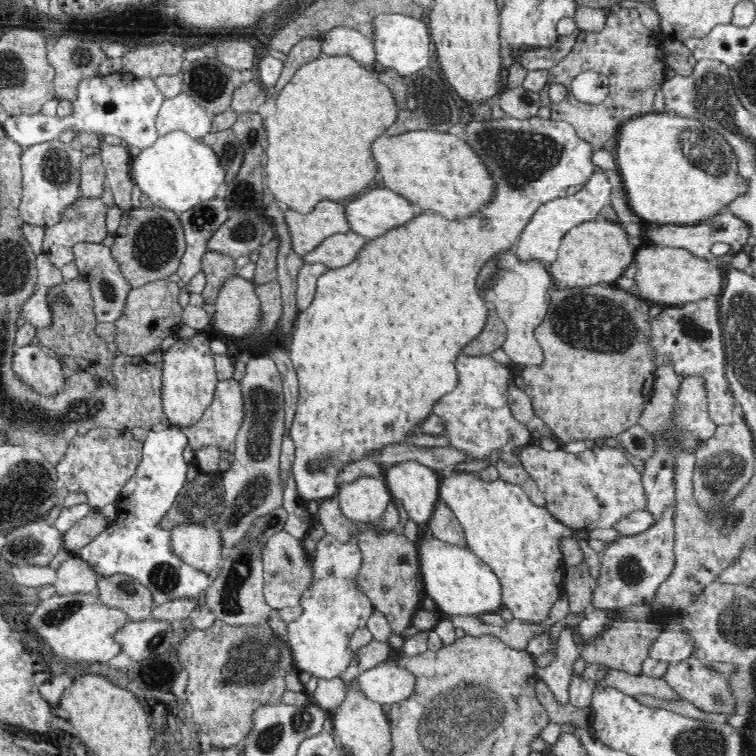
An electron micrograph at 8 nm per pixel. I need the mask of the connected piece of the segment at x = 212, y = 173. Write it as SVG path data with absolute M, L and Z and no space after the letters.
M182 130L158 135L149 147L142 147L130 155L129 173L134 184L154 204L174 212L184 212L194 205L213 199L224 186L226 169L220 167L220 159L214 149L191 138Z

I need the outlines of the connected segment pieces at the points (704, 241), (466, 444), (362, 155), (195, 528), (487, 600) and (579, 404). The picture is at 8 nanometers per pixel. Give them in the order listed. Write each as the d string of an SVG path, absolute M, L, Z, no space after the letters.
M728 208L720 209L717 215L703 220L698 226L654 226L651 223L644 224L645 244L653 247L674 247L687 250L698 258L712 258L712 246L714 244L728 244L729 253L734 255L746 246L750 230L745 221L733 216Z
M460 353L454 359L457 370L457 387L446 394L446 400L434 406L434 414L440 417L446 428L450 446L475 459L486 459L498 454L508 466L520 465L519 453L530 444L531 433L516 420L510 411L507 383L512 380L510 368L500 365L490 355L467 355Z
M320 56L312 58L293 72L293 77L276 98L274 116L263 120L268 134L265 185L280 202L292 210L309 212L319 199L344 203L365 188L379 185L376 163L369 154L369 144L380 135L391 132L398 118L398 106L393 94L377 77L376 70L360 65L350 56Z
M184 523L169 530L171 545L182 561L209 576L218 576L226 556L221 534L208 523Z
M422 534L418 540L418 569L425 594L430 596L438 610L450 616L496 613L501 601L501 587L492 570L468 546L449 543L433 534Z
M554 282L549 295L546 316L535 328L535 338L541 350L544 350L544 362L538 368L526 366L520 372L520 381L524 382L534 414L550 427L563 444L574 440L616 438L637 424L644 402L650 399L648 396L654 386L658 368L650 360L650 356L653 356L650 348L644 344L644 340L647 342L646 328L651 321L648 311L654 303L644 302L643 298L633 297L611 285L566 287Z

